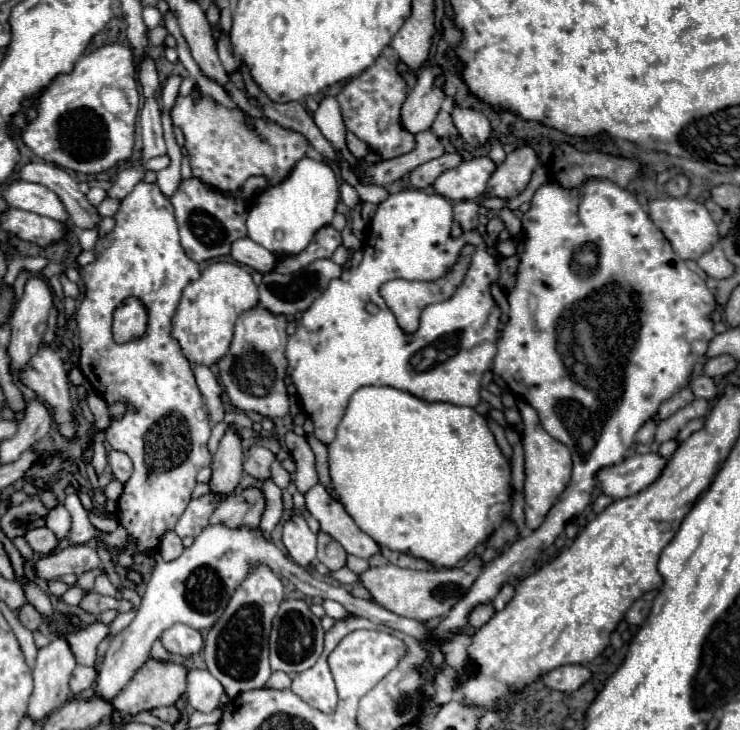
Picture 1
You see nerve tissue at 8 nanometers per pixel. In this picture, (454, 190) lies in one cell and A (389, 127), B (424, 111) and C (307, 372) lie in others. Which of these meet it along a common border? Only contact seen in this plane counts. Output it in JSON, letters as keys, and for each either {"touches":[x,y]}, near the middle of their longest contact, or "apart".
{"A":"apart","B":"apart","C":{"touches":[444,197]}}

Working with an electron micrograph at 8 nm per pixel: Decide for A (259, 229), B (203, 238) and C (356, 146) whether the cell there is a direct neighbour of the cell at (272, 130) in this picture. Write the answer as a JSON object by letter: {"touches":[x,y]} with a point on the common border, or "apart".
{"A":{"touches":[287,173]},"B":{"touches":[213,185]},"C":"apart"}

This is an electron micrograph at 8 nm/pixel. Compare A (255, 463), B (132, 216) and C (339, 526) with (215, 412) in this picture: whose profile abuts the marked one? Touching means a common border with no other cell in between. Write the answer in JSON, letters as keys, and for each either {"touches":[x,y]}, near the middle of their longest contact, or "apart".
{"A":"apart","B":{"touches":[201,394]},"C":"apart"}

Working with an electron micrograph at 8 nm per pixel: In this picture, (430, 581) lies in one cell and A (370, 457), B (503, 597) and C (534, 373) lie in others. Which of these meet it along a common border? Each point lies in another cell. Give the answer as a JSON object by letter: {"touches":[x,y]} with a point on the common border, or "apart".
{"A":{"touches":[455,565]},"B":"apart","C":{"touches":[465,593]}}

